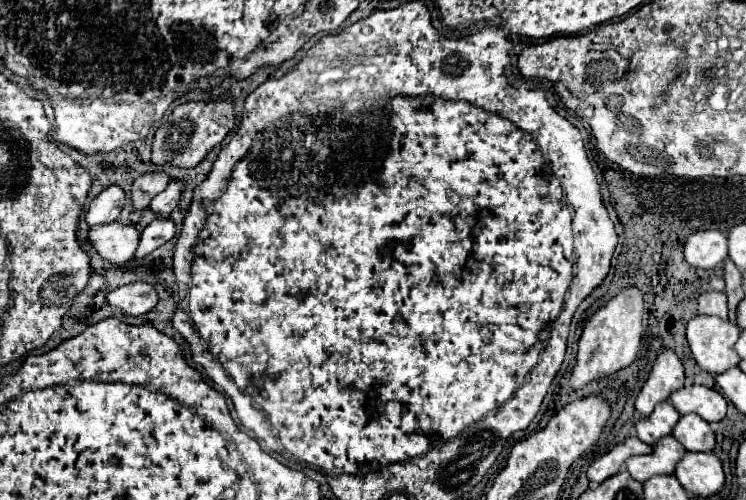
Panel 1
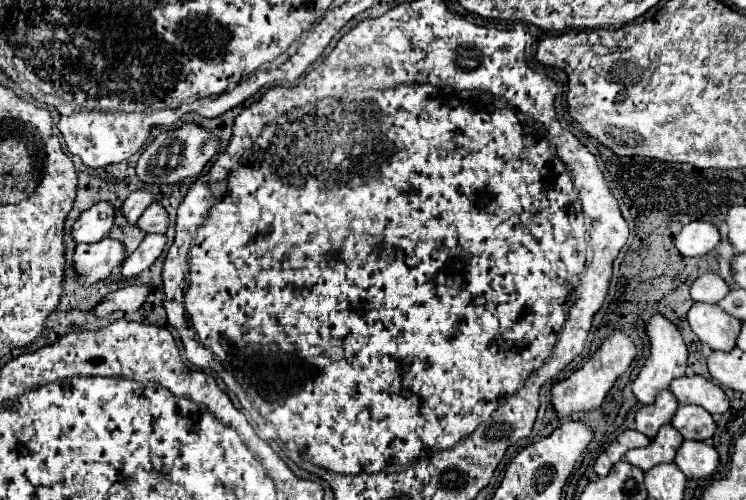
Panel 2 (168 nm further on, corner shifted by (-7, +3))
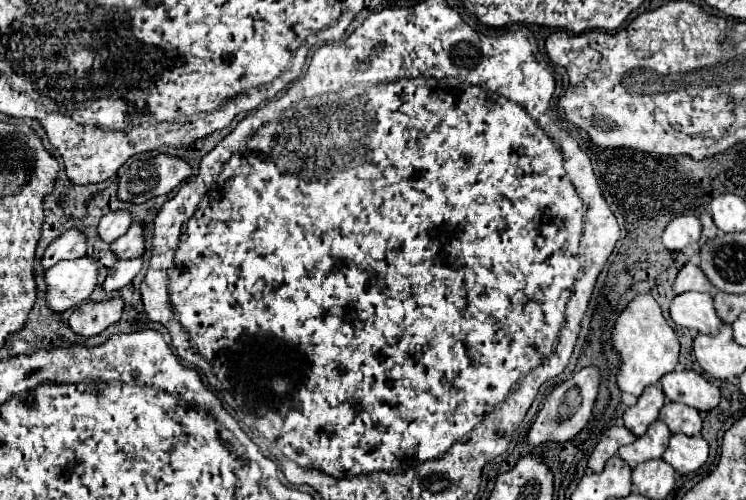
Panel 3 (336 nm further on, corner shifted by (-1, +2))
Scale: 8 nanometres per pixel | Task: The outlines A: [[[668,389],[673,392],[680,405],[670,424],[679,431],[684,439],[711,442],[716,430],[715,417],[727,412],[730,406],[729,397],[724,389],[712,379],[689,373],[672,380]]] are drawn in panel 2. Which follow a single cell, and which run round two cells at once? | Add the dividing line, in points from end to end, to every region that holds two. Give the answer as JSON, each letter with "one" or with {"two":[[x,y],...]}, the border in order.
{"A":{"two":[[680,405],[695,404],[702,406],[715,416]]}}

